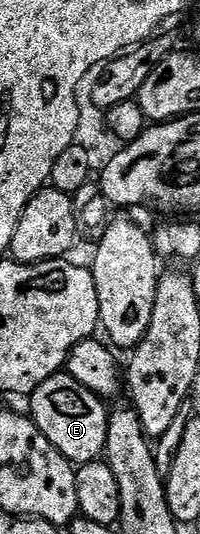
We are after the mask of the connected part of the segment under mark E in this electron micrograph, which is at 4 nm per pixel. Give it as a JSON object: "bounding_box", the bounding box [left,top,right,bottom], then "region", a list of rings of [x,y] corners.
{"bounding_box":[27,373,110,463],"region":[[[67,373],[47,377],[47,381],[43,381],[43,385],[39,385],[39,389],[28,396],[27,403],[27,411],[33,424],[70,463],[96,463],[104,456],[110,417],[110,412],[105,411],[106,400],[91,393],[91,389],[79,385],[75,377]]]}

